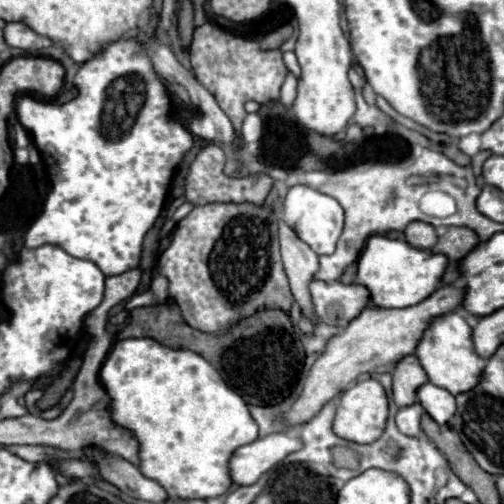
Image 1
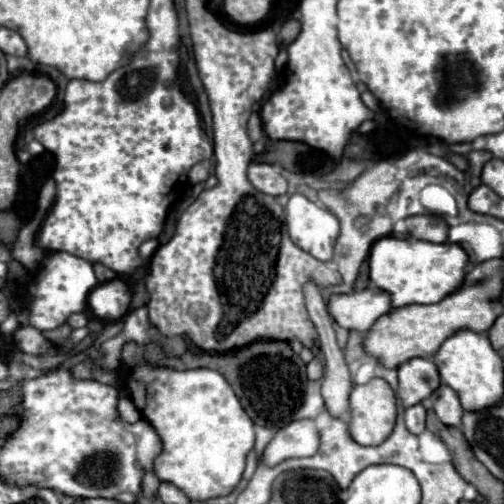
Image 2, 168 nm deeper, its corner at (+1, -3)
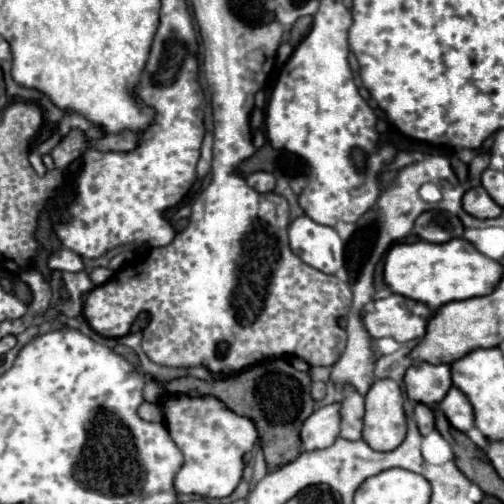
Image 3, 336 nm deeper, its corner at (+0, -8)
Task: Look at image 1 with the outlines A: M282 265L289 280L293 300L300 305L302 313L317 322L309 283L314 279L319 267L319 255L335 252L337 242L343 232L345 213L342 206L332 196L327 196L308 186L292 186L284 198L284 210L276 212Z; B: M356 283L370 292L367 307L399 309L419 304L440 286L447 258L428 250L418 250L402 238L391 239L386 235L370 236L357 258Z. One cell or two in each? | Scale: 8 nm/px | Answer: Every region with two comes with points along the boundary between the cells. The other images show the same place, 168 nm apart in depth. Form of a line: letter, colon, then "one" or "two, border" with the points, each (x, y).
A: two, border (280, 212), (280, 217), (297, 237), (302, 239), (318, 255)
B: one

